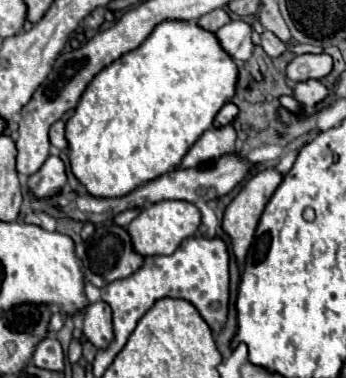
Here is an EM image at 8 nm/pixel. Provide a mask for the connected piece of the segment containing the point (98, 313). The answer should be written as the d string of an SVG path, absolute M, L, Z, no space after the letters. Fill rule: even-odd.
M95 302L85 310L83 334L95 348L107 348L113 342L111 308L105 302Z

